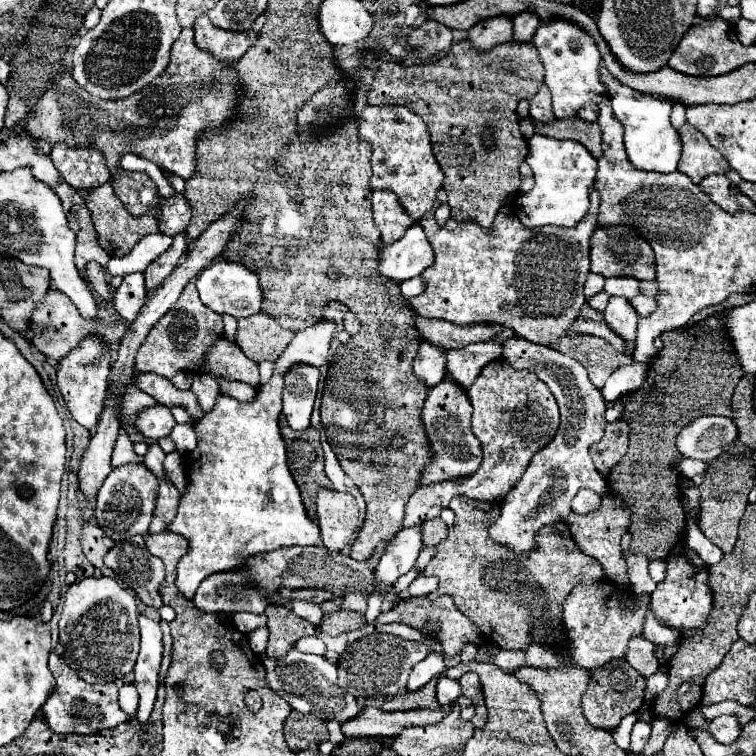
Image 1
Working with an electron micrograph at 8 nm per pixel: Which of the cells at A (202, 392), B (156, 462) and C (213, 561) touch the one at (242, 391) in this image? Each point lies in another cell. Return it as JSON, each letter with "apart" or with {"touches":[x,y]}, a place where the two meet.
{"A":{"touches":[218,386]},"B":"apart","C":{"touches":[241,401]}}

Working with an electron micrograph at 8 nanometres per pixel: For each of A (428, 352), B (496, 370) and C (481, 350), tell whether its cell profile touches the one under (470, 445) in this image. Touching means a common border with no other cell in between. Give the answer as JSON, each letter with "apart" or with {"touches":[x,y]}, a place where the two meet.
{"A":{"touches":[438,383]},"B":{"touches":[475,437]},"C":{"touches":[458,383]}}

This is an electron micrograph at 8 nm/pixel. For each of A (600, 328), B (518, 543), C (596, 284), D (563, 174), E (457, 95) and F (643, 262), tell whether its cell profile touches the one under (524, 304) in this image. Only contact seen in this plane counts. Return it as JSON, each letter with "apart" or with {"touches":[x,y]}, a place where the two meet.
{"A":{"touches":[575,318]},"B":{"touches":[532,341]},"C":{"touches":[583,286]},"D":{"touches":[553,224]},"E":{"touches":[478,221]},"F":{"touches":[589,249]}}

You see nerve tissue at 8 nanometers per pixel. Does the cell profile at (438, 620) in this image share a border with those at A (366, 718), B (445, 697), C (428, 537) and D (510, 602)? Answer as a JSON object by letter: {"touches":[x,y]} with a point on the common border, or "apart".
{"A":"apart","B":"apart","C":"apart","D":{"touches":[459,611]}}

